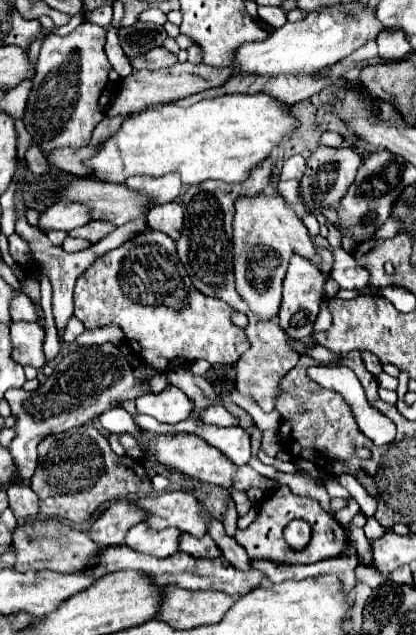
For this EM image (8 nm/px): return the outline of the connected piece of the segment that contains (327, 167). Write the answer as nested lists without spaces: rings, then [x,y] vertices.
[[[318,147],[308,159],[308,163],[306,163],[308,167],[306,167],[306,173],[300,183],[300,193],[302,193],[304,201],[314,203],[316,207],[338,205],[338,199],[344,197],[344,191],[356,177],[356,169],[360,167],[360,163],[362,163],[362,157],[354,147],[338,147],[338,149]]]

